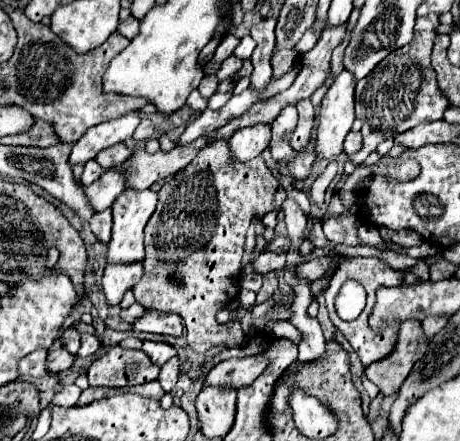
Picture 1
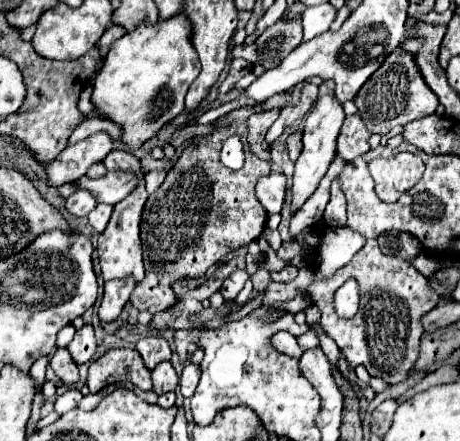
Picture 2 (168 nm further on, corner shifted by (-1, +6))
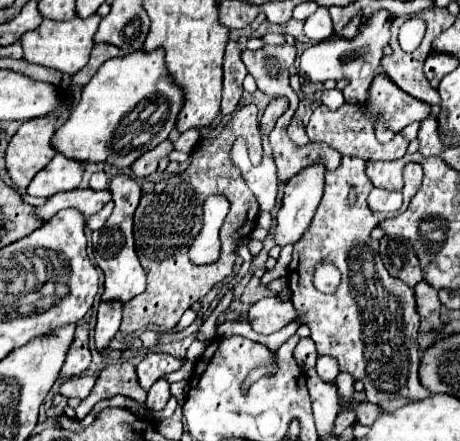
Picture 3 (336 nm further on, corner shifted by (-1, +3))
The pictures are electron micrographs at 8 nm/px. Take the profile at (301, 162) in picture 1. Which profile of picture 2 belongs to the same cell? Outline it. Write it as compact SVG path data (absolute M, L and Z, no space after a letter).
M296 130L288 136L286 140L286 146L288 146L288 154L290 154L290 160L296 160L300 156L300 148L302 148L302 130Z

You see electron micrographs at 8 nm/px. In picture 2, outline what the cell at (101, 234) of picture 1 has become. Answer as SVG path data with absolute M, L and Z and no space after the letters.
M98 204L90 214L88 214L88 220L92 224L92 228L96 232L104 232L108 220L110 220L110 214L112 214L112 206L110 204Z

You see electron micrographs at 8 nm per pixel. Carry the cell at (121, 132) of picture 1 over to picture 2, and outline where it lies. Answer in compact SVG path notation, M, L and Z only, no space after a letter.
M96 132L78 144L68 144L60 156L56 156L56 160L46 166L48 184L58 188L62 184L76 182L88 172L92 164L102 162L104 156L108 156L112 144L114 140L108 136L108 132Z

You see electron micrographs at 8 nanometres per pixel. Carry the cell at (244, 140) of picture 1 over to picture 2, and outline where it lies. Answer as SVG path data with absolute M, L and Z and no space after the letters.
M266 110L260 114L252 114L252 118L248 118L248 146L250 150L262 158L262 160L270 160L270 144L264 140L268 128L274 124L274 120L278 118L280 110Z

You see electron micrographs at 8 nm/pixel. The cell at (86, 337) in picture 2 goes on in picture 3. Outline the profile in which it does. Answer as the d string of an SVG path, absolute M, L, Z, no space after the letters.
M80 321L76 327L76 335L74 341L66 353L66 361L62 365L60 375L62 377L74 377L80 375L92 361L92 353L88 347L88 323Z

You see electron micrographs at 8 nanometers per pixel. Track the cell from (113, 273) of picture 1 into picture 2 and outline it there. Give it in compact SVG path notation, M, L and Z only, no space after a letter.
M122 278L122 280L112 280L112 282L104 284L104 296L102 296L102 302L98 308L100 322L110 324L120 316L122 308L126 306L126 302L134 290L134 284L136 284L134 278Z

